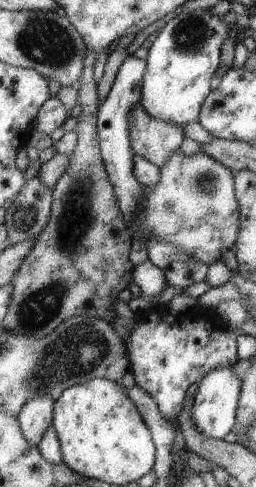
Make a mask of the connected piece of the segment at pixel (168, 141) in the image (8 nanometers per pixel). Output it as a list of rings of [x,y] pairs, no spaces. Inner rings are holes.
[[[140,103],[132,109],[130,121],[132,148],[136,156],[147,158],[161,167],[179,151],[184,138],[184,129],[179,124],[152,118]]]

